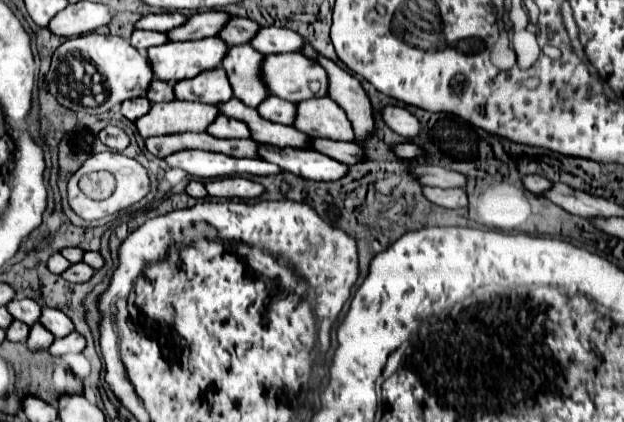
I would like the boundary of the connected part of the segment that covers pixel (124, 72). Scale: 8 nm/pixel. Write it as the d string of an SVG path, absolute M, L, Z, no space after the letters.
M95 32L63 42L55 50L51 70L45 78L47 88L61 106L87 114L119 114L121 104L129 98L145 96L153 80L155 74L145 54L121 36L101 36Z

